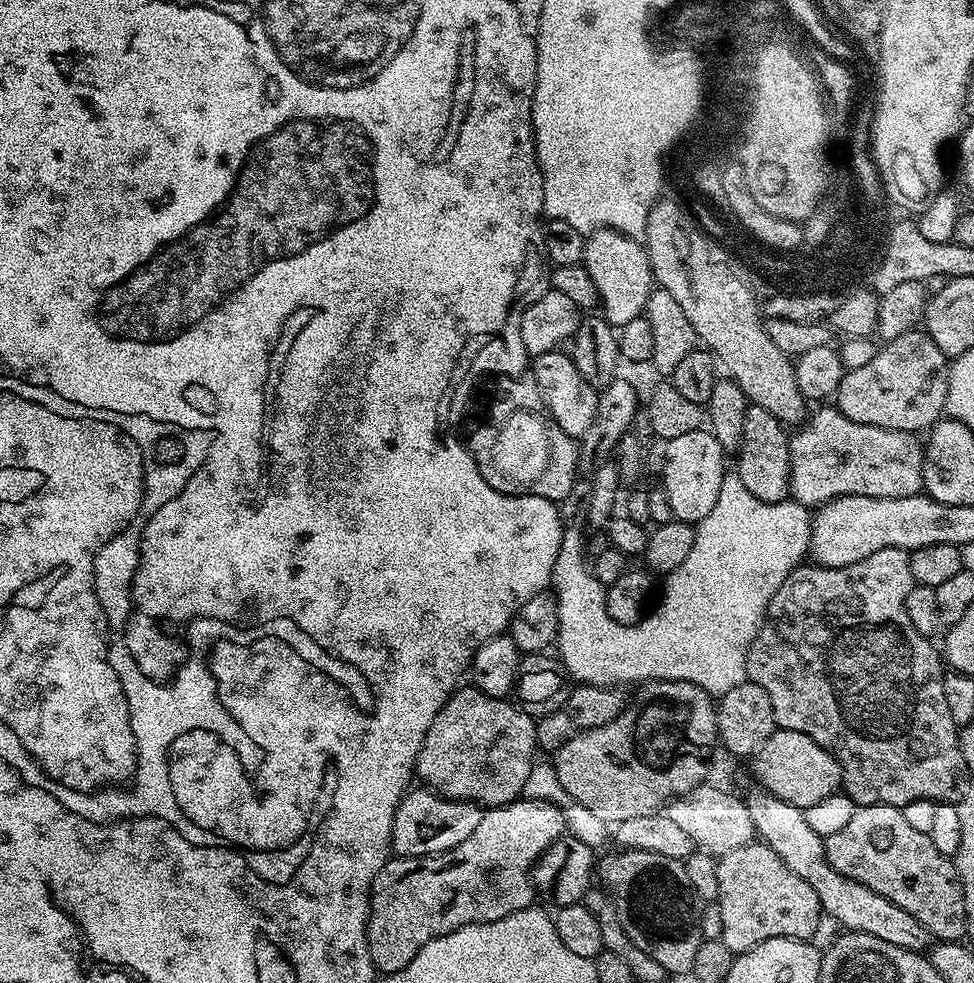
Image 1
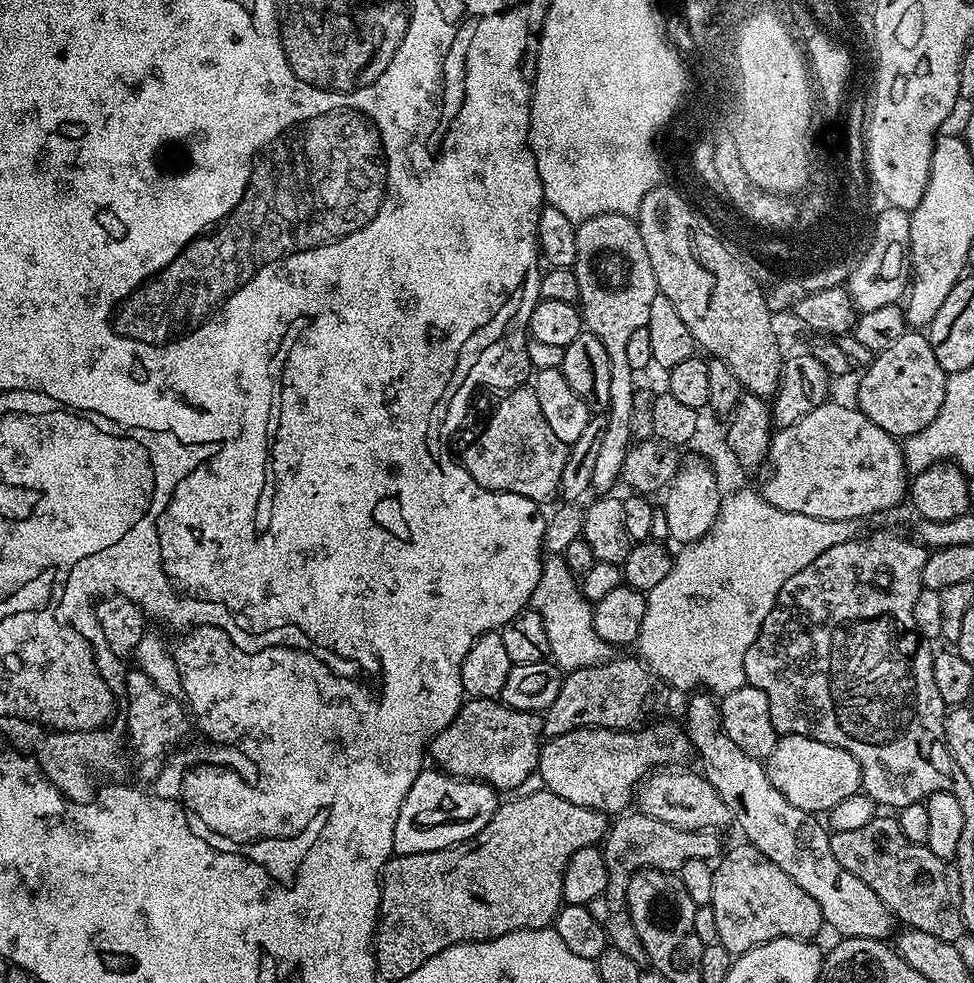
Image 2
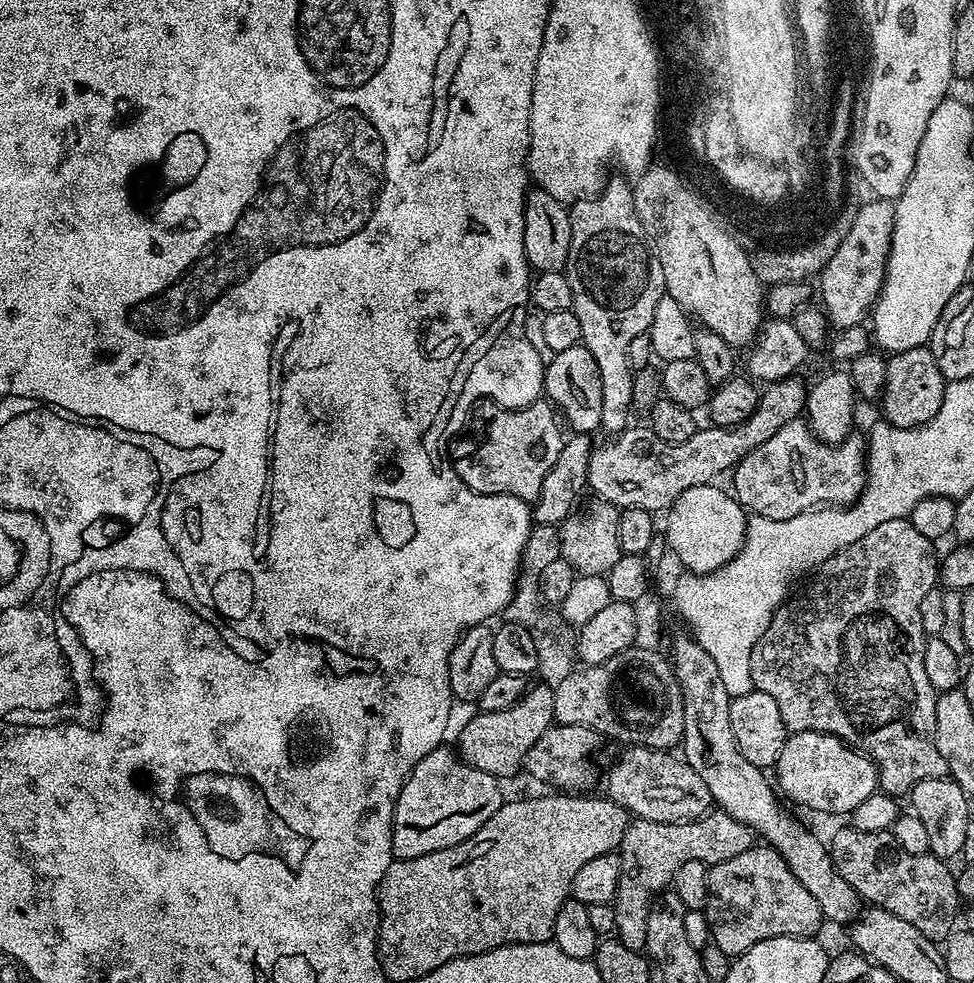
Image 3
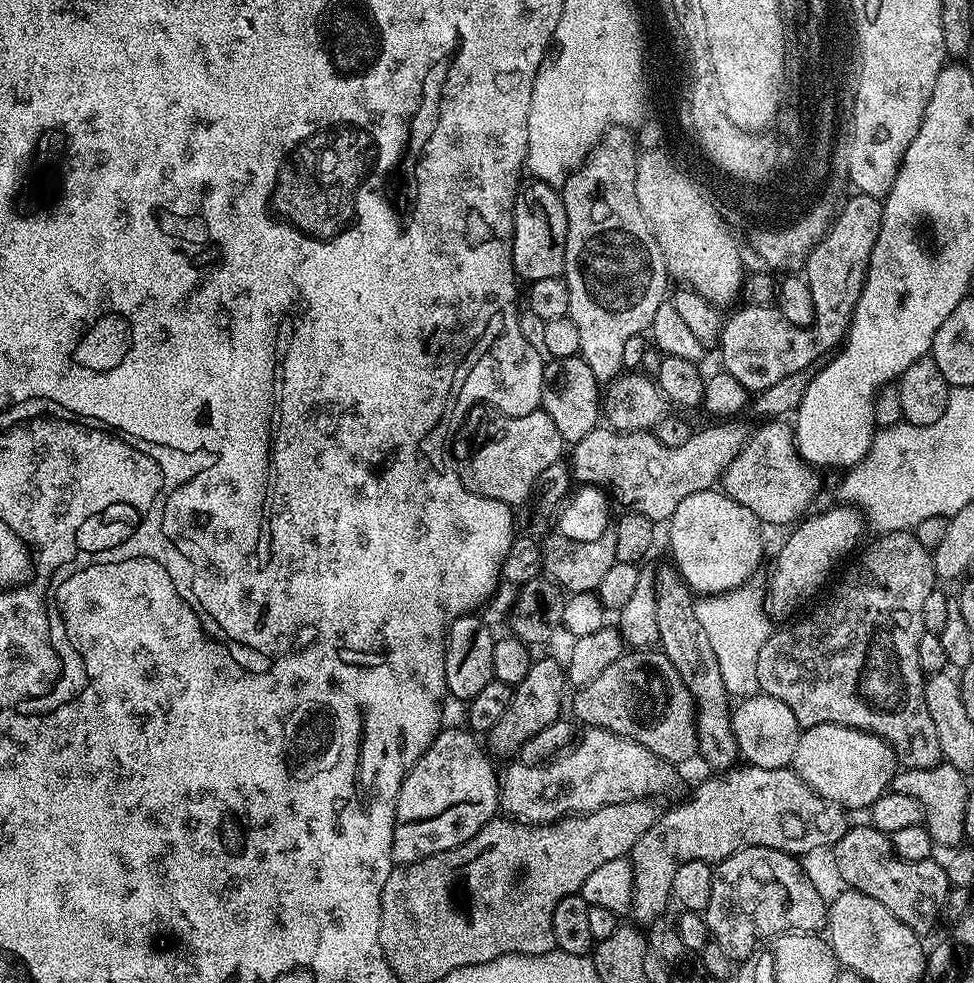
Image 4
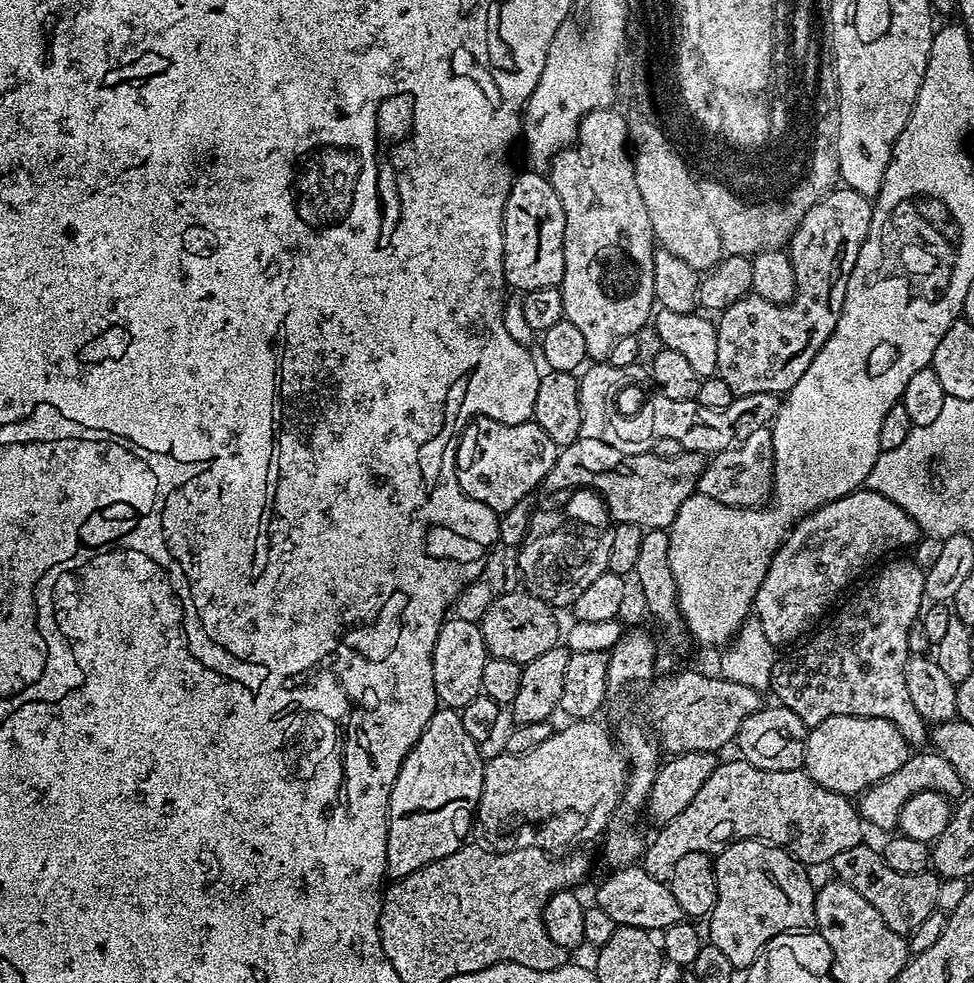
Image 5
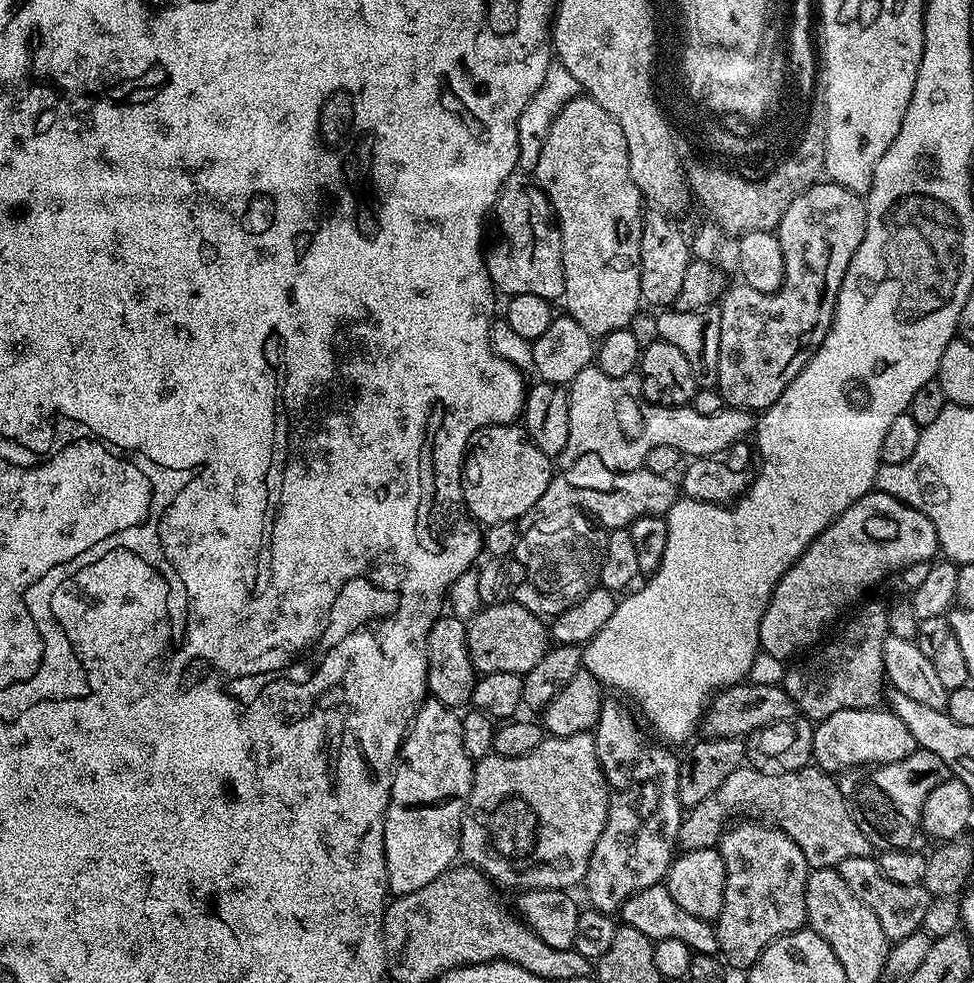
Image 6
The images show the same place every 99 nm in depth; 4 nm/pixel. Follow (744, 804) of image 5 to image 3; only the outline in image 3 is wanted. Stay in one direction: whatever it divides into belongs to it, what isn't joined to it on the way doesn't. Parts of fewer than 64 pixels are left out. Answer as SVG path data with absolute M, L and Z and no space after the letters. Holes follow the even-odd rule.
M719 810L709 811L708 815L699 816L696 820L687 820L685 824L633 819L618 849L620 877L614 901L615 935L626 946L630 946L630 950L644 952L648 919L654 903L652 892L663 893L671 885L682 862L697 860L711 866L722 863L726 858L734 858L752 847L752 829Z

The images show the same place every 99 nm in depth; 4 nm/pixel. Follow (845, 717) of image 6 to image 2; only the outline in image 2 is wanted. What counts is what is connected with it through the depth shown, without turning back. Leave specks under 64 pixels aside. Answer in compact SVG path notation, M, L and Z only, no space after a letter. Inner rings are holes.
M780 736L775 750L768 755L766 767L770 782L774 782L782 798L786 798L790 806L813 814L827 814L838 802L861 791L860 767L854 754L814 738Z

